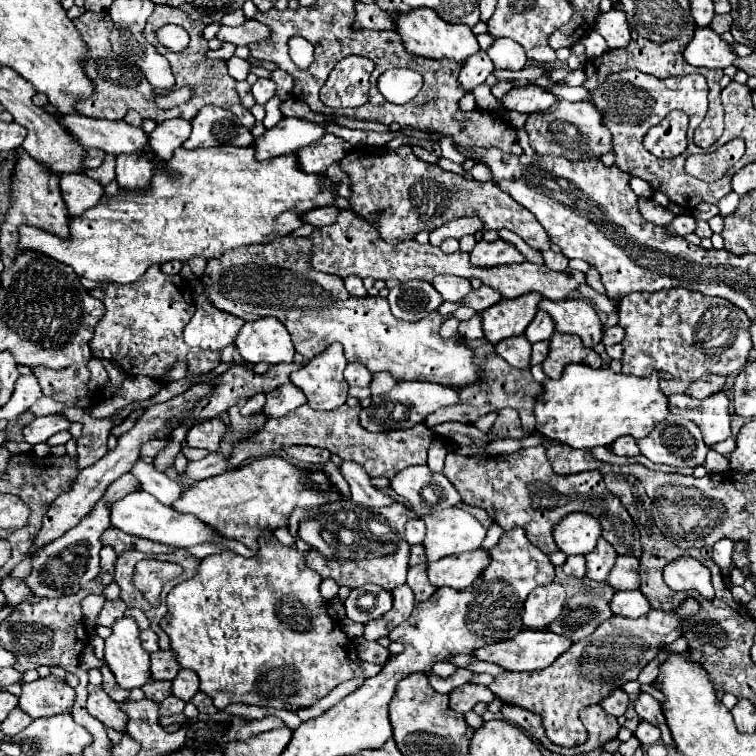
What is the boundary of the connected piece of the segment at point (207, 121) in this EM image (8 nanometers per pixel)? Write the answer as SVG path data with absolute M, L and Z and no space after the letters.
M203 106L199 114L191 120L193 132L189 140L183 144L183 148L211 148L211 146L251 146L253 134L239 122L239 118L219 106Z

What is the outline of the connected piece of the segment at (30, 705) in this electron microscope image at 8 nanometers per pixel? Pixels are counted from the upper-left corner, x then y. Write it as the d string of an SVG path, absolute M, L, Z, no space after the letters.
M49 674L35 682L23 684L19 706L31 718L47 718L71 712L75 702L75 690L61 678Z

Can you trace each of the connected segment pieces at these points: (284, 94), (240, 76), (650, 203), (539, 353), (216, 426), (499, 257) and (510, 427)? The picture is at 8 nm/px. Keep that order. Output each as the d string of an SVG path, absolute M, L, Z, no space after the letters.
M273 70L271 80L277 84L277 96L281 100L289 100L293 96L293 78L285 70Z
M233 56L233 58L229 58L229 74L235 80L245 80L251 74L251 64L247 60L241 60L241 58Z
M639 198L639 208L641 214L647 222L653 222L657 226L667 226L669 220L675 218L675 214L663 206L659 206L655 200L647 200L647 198Z
M543 340L543 342L533 344L531 362L533 362L533 364L541 364L541 362L547 358L547 352L549 352L549 340Z
M211 418L211 420L203 420L201 424L195 424L189 432L187 432L187 444L191 448L205 448L209 452L217 450L217 444L221 442L221 436L225 434L227 426L221 418Z
M479 240L471 252L471 264L479 266L479 268L491 268L491 266L503 266L503 264L521 264L521 262L525 262L525 256L503 240L497 240L493 244Z
M505 408L503 412L499 412L491 434L497 434L497 436L503 436L503 438L525 438L527 436L521 430L519 416L517 416L517 412L513 408Z

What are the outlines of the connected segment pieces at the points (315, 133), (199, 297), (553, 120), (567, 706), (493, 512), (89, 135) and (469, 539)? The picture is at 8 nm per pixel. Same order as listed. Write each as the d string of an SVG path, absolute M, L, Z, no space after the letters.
M283 118L275 128L267 130L263 138L255 140L257 160L269 160L273 156L283 156L297 152L327 134L323 124L315 124L303 118Z
M197 278L193 282L195 288L195 316L185 326L185 344L197 346L203 350L223 350L233 344L241 326L245 324L241 318L227 314L215 308L207 294L205 284Z
M557 100L549 112L529 114L525 130L529 134L529 146L541 156L563 156L567 160L597 160L605 154L613 154L613 138L603 124L603 114L591 102L567 102Z
M687 598L685 602L681 602L677 608L669 610L669 612L651 610L647 616L641 616L637 620L623 618L623 616L611 616L591 636L573 644L569 648L569 652L565 652L565 656L559 656L557 662L553 662L549 668L537 670L537 672L505 672L493 680L489 690L495 696L499 696L505 704L521 706L521 708L541 716L543 728L555 744L561 744L561 746L583 744L587 740L587 731L579 719L579 710L585 706L597 704L597 700L601 700L601 696L607 696L613 688L621 688L625 682L635 680L639 676L641 668L655 658L655 652L659 646L671 644L673 640L683 636L683 622L687 622L689 618L699 614L699 610L701 610L699 602L695 598Z
M541 446L523 448L505 456L489 456L483 460L449 452L443 474L453 482L465 504L487 510L487 514L503 530L513 530L517 526L525 528L529 540L545 554L558 551L552 537L553 528L571 512L587 512L601 520L603 538L613 544L621 556L641 558L641 534L621 500L617 500L617 496L605 488L603 480L599 480L599 472L589 470L581 474L557 474L551 468L547 450Z
M81 114L61 116L69 132L73 132L81 144L87 148L101 148L107 154L147 154L149 152L149 134L141 128L129 126L123 120L93 120Z
M447 508L445 512L431 512L429 516L417 516L411 512L409 518L421 518L427 524L423 546L429 562L443 556L477 550L485 538L485 528L481 522L463 508Z

